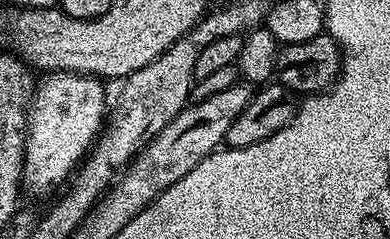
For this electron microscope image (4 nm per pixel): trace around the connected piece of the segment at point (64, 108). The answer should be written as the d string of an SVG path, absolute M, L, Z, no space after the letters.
M55 71L42 76L25 122L25 157L21 163L21 188L33 196L47 195L74 173L102 131L101 119L107 116L104 83L98 77Z

